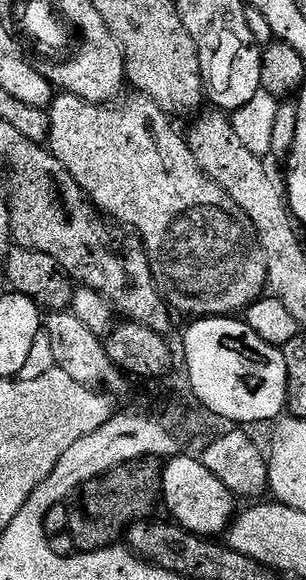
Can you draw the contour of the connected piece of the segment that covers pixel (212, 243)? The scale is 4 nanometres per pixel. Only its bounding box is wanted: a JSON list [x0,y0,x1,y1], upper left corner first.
[46,95,268,318]

